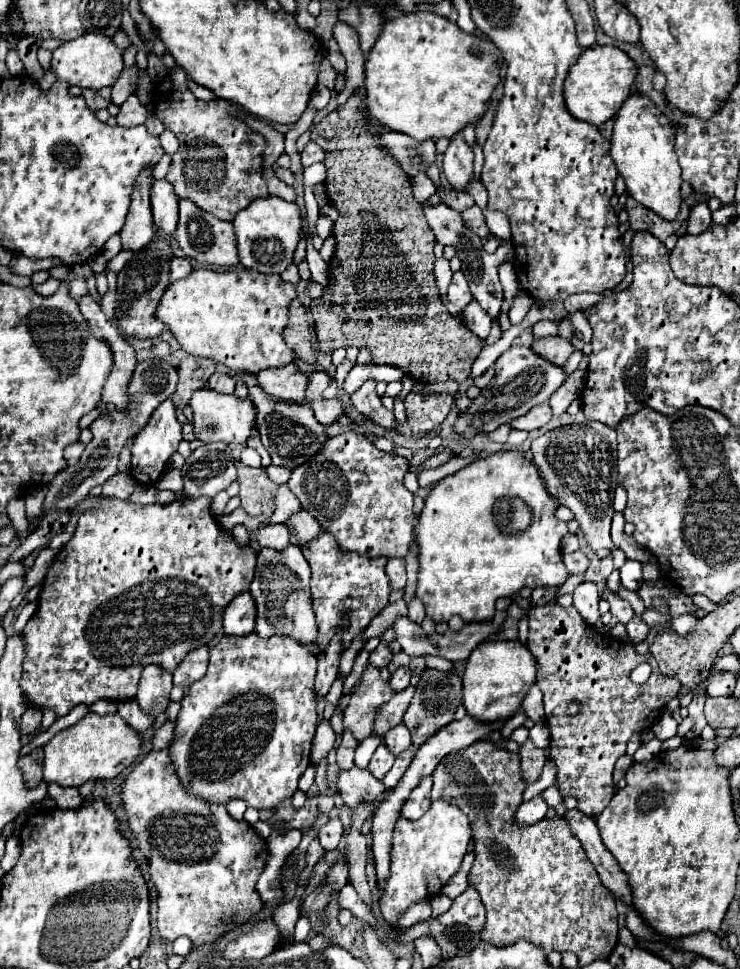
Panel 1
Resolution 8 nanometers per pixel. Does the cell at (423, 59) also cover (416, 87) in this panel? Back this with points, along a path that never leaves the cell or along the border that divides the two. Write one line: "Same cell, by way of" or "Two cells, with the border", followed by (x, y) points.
Same cell, by way of (418, 74)

